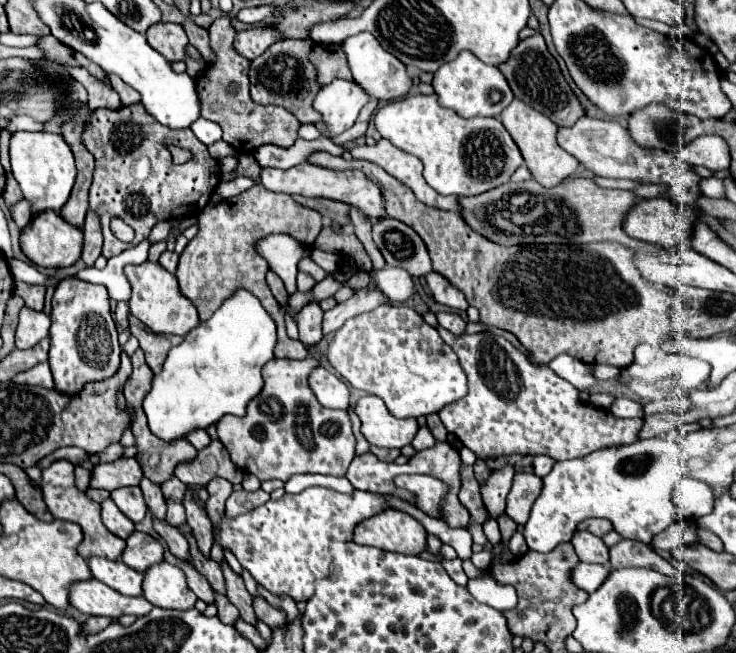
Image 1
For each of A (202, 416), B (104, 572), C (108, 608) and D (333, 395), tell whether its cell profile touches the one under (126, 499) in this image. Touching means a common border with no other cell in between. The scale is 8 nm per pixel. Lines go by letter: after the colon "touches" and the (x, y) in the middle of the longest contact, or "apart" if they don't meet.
A: apart
B: apart
C: apart
D: apart

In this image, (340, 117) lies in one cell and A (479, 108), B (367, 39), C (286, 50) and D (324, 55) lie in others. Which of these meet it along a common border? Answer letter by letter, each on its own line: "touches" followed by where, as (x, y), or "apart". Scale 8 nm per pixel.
A: apart
B: touches (363, 86)
C: touches (314, 106)
D: touches (337, 77)

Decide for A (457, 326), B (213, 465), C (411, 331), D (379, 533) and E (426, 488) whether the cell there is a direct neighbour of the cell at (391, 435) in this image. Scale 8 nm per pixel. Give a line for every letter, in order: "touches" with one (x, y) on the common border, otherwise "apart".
A: apart
B: apart
C: touches (388, 408)
D: apart
E: apart

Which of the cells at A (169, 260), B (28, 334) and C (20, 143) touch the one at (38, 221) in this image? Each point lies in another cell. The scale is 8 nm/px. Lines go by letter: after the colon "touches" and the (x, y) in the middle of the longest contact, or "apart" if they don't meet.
A: apart
B: apart
C: touches (47, 209)

